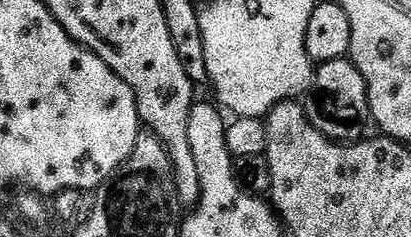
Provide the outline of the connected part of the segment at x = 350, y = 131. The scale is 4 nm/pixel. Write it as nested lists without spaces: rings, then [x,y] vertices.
[[[348,57],[322,63],[316,70],[313,75],[313,88],[309,91],[309,103],[304,104],[311,125],[315,125],[319,133],[337,143],[360,140],[366,134],[365,119],[367,123],[369,115],[369,94],[363,73],[359,73],[357,66]]]

